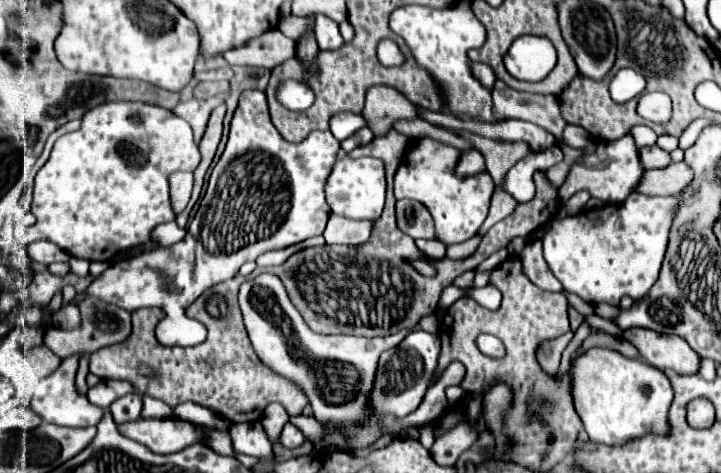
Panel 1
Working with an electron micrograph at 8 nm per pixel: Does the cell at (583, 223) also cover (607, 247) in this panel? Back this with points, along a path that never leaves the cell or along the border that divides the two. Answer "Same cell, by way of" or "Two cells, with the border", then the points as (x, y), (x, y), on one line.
Same cell, by way of (588, 244)

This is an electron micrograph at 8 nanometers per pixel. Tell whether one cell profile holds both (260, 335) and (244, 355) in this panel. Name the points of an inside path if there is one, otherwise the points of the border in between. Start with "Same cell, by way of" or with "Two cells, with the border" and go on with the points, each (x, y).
Two cells, with the border (240, 310), (245, 329), (259, 359), (277, 375), (288, 379), (299, 387), (308, 399), (308, 404)

